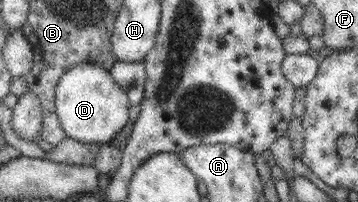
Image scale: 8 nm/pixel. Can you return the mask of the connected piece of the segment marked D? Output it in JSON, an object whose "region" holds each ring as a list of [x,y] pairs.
{"region":[[[93,63],[73,65],[61,78],[56,105],[67,135],[81,143],[109,143],[127,123],[129,99],[125,91],[118,87],[107,69]]]}

